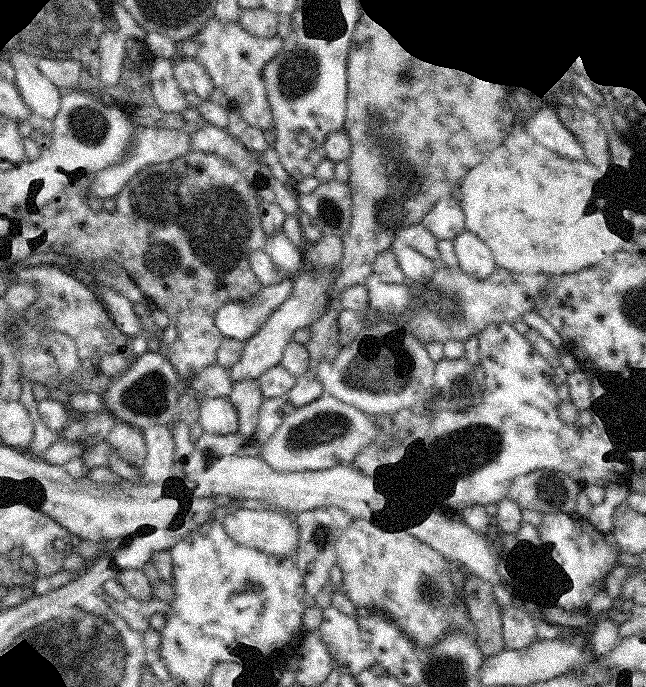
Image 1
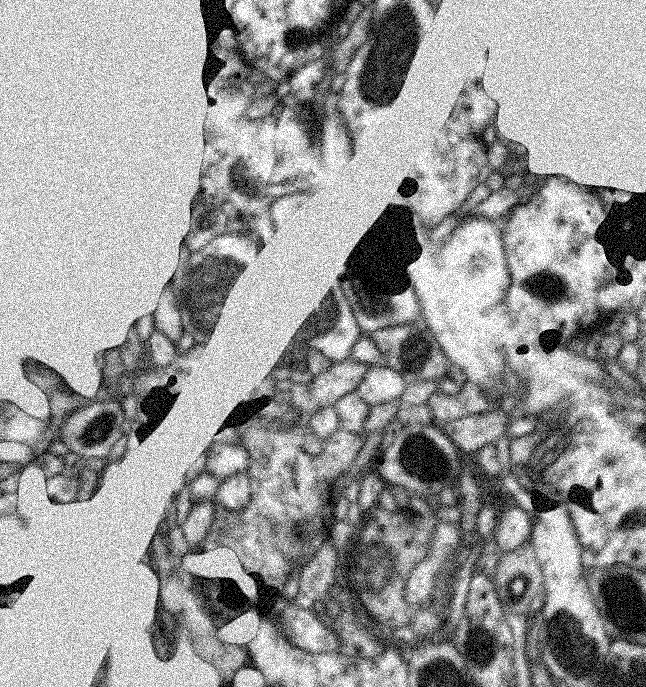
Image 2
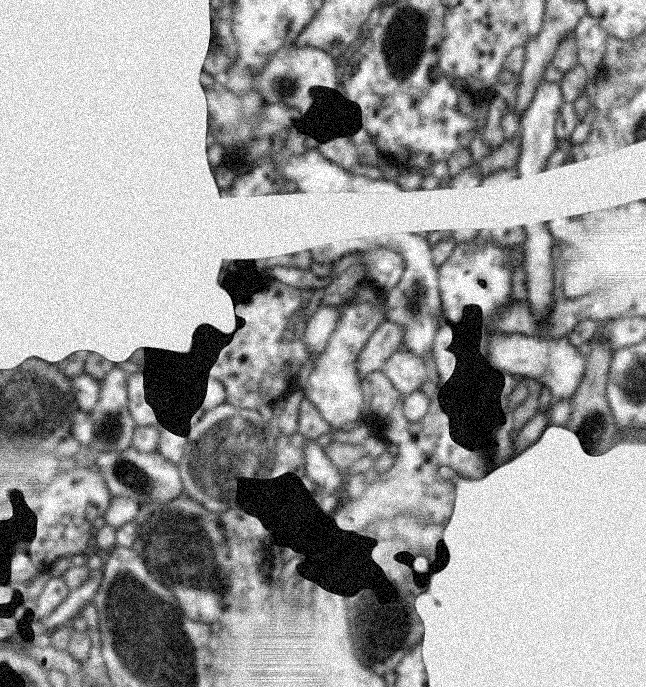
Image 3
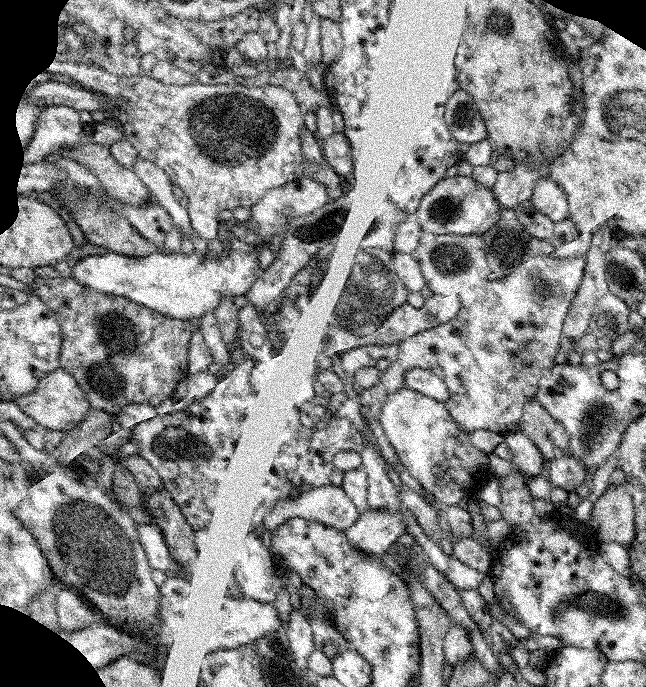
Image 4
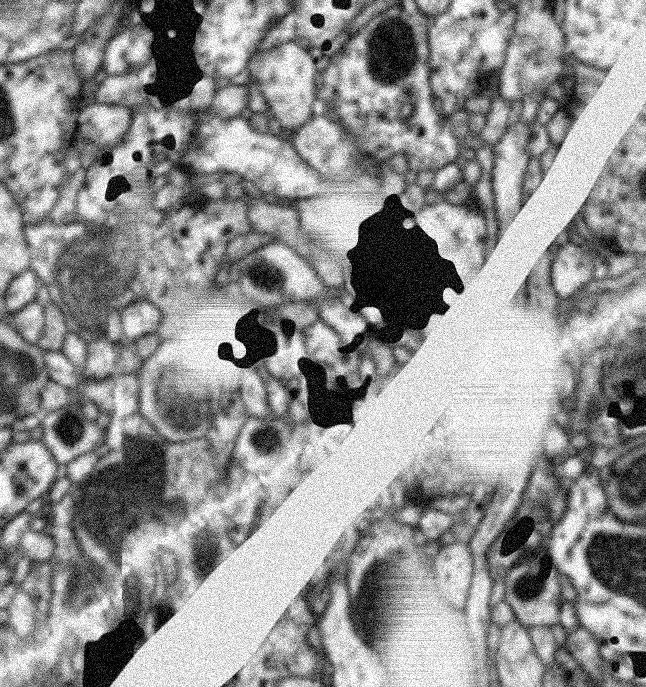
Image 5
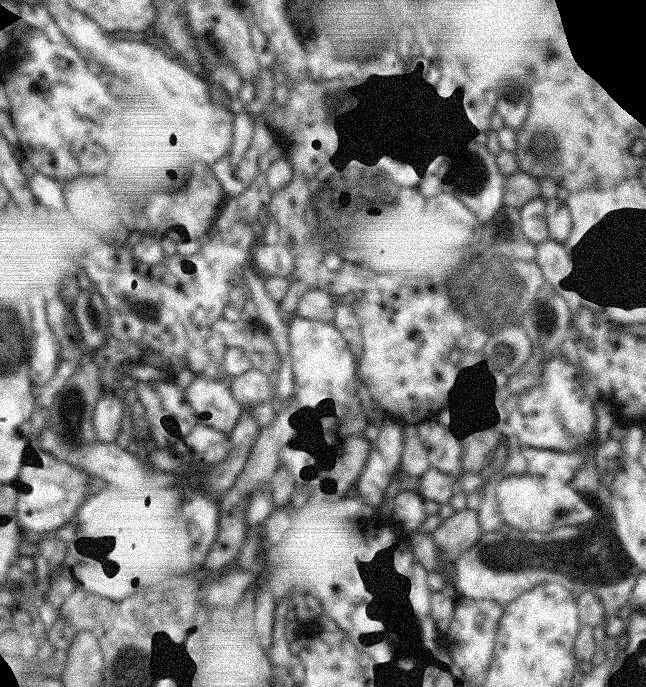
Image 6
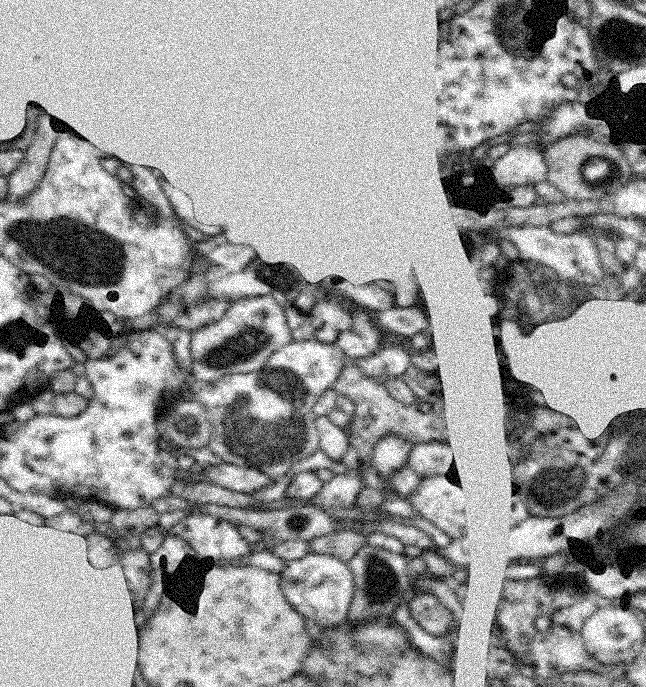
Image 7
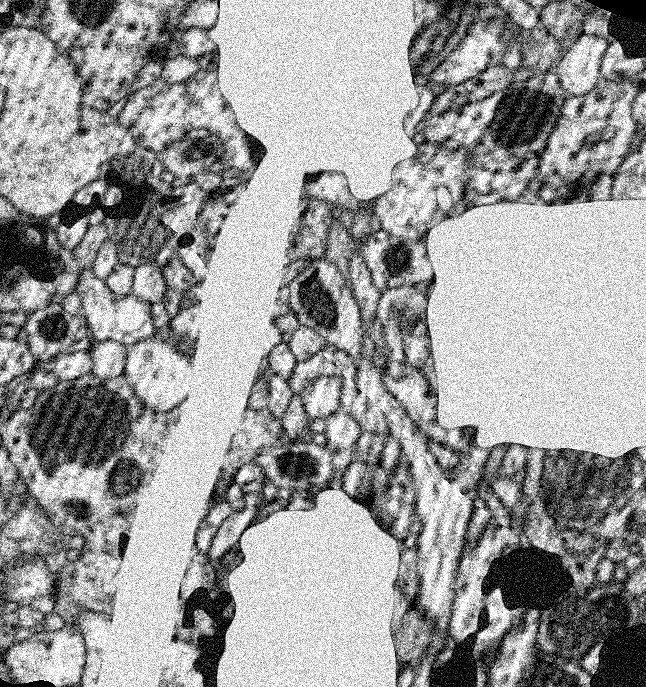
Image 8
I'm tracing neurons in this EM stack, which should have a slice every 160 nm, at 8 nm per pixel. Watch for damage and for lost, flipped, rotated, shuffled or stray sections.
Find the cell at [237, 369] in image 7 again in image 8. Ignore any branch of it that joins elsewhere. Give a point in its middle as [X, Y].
[318, 296]

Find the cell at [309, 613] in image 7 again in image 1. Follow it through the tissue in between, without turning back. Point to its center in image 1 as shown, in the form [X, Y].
[442, 217]

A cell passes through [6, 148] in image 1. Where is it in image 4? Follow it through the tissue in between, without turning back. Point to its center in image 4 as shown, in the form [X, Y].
[59, 127]

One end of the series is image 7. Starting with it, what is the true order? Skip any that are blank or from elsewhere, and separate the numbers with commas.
7, 2, 1, 8, 5, 3, 6, 4

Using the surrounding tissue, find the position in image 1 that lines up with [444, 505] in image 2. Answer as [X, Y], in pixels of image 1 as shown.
[86, 396]

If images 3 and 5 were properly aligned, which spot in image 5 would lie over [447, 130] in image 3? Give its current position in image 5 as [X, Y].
[415, 144]

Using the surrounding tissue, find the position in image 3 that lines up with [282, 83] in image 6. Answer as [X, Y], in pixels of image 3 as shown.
[221, 613]

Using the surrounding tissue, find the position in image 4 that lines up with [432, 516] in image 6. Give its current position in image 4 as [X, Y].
[585, 505]

